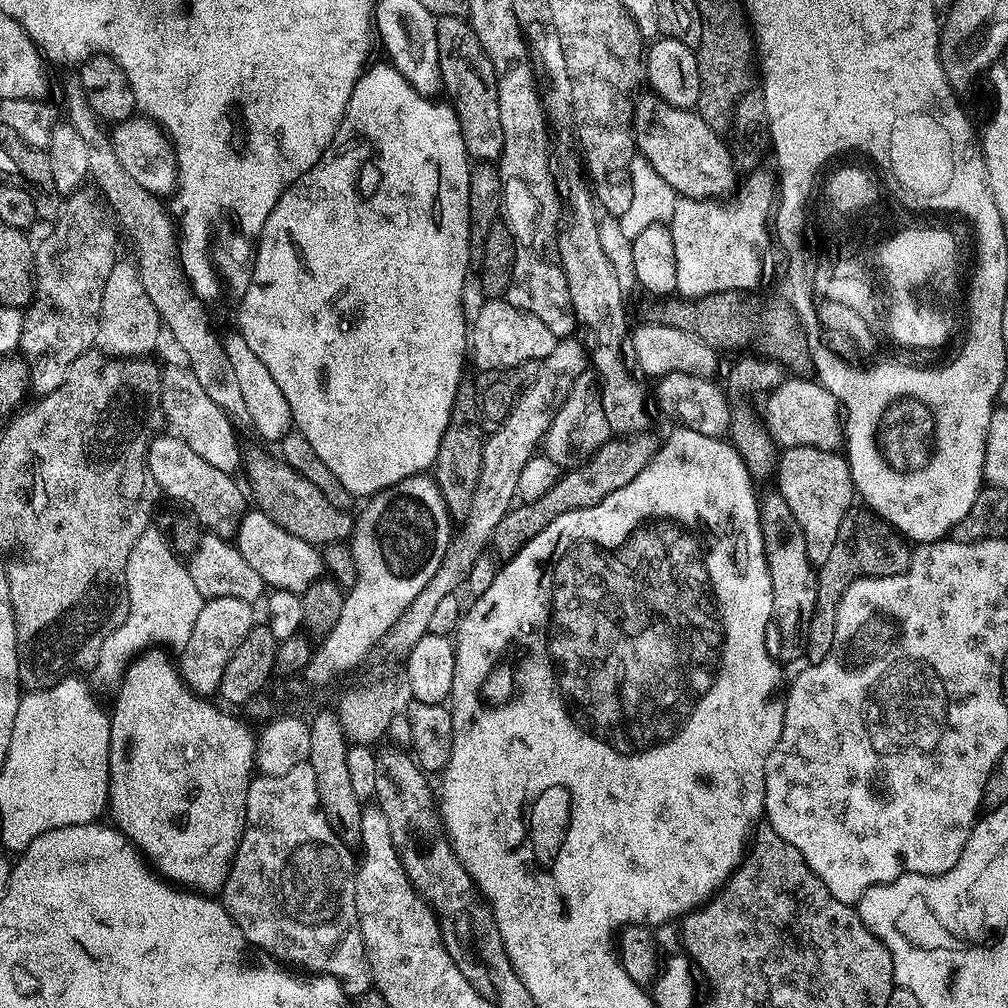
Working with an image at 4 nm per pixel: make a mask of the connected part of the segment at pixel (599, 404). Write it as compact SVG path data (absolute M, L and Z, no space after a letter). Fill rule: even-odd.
M589 370L576 379L572 388L567 389L548 432L543 436L542 452L561 469L571 470L585 464L613 436L610 422L606 422L604 389L595 371Z

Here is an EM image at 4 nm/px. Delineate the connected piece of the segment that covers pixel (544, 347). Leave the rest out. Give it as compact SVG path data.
M488 298L470 320L470 358L480 367L481 373L513 368L526 360L542 361L554 350L558 337L546 327L542 318L523 312L504 298Z

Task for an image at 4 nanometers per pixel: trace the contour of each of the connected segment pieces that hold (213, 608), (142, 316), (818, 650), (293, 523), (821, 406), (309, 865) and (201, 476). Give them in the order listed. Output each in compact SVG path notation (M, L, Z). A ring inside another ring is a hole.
M242 598L205 599L202 610L198 610L198 622L194 622L194 634L190 634L190 642L186 642L186 646L178 652L180 677L197 696L212 698L219 693L222 673L226 671L226 662L230 662L230 654L238 650L238 642L242 642L242 638L246 638L246 634L250 634L250 630L254 627L252 611L253 605L242 602Z
M117 259L116 265L110 270L110 278L106 278L106 286L102 286L102 310L98 318L98 334L96 335L95 347L105 356L115 358L148 358L153 355L156 343L162 334L162 323L158 310L155 309L146 289L142 286L139 278L137 265L131 259Z
M864 506L853 507L852 511L842 518L842 526L838 526L838 539L826 562L818 566L816 573L816 605L814 618L810 622L808 635L808 664L817 664L830 654L830 646L834 646L834 622L838 602L842 594L856 580L863 576L893 576L902 574L912 564L913 549L892 525L885 522L881 516Z
M245 451L242 456L242 472L248 475L247 487L251 499L252 496L256 499L255 507L266 513L275 524L282 526L282 530L294 534L294 538L302 538L302 542L307 544L323 546L338 544L351 537L353 513L334 507L326 494L314 486L314 482L302 478L302 474L295 472L279 455Z
M785 379L776 390L767 395L764 413L765 424L781 449L805 444L827 452L835 452L841 447L841 409L835 394L826 390L819 382Z
M307 760L298 762L298 766L293 766L287 774L278 774L277 776L257 775L250 782L248 793L246 794L244 833L240 839L234 862L230 866L230 874L226 878L222 889L222 903L224 909L230 914L232 921L238 926L238 930L242 930L242 934L247 938L251 947L261 948L268 955L276 957L277 960L285 965L295 966L305 973L332 976L342 986L344 993L350 998L355 998L361 996L363 992L369 991L373 987L373 982L368 958L364 954L364 939L362 938L358 906L356 905L356 869L358 860L354 852L352 857L352 852L353 849L349 845L342 843L338 838L338 834L334 834L330 822L326 822L324 812L320 809L318 782L314 782L314 766L310 766Z
M153 435L148 441L148 469L150 474L154 474L154 482L165 497L169 496L172 500L181 500L184 503L181 505L186 506L187 511L192 512L198 518L201 529L207 530L213 536L221 536L223 540L231 541L235 537L246 511L246 505L244 505L245 489L243 487L240 489L232 481L233 477L229 473L214 470L214 466L210 466L210 462L206 462L206 458L198 458L198 454L194 454L194 450L190 450L190 446L186 446L186 442L182 442L179 436L167 435Z

